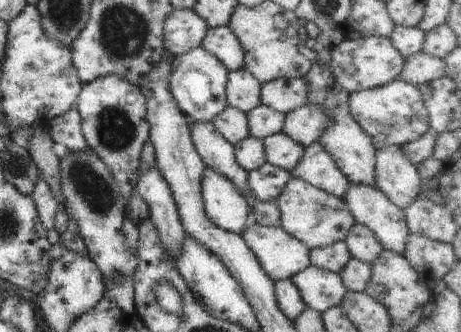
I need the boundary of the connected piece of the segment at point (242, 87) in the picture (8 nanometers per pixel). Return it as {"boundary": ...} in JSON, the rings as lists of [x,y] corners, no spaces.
{"boundary":[[[241,68],[228,75],[226,85],[226,102],[228,106],[248,114],[249,111],[261,105],[260,93],[262,83],[259,83],[249,71]]]}

